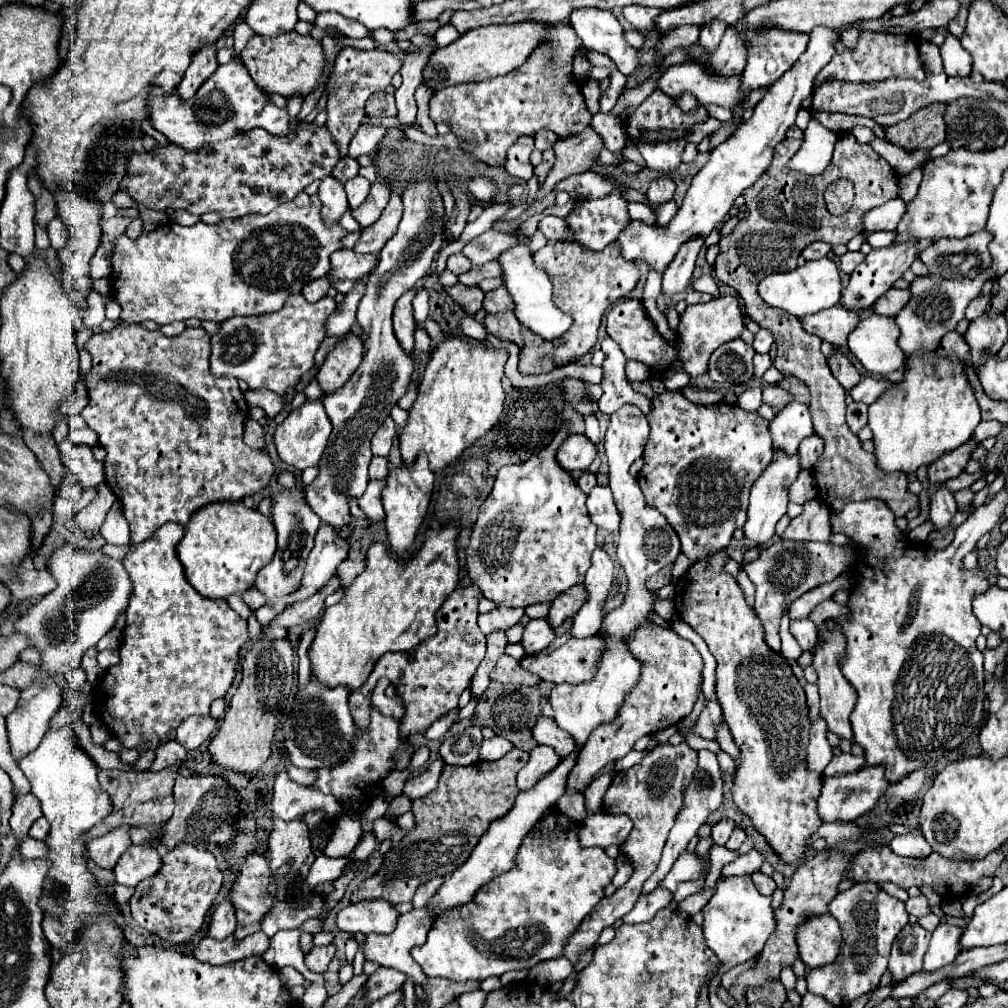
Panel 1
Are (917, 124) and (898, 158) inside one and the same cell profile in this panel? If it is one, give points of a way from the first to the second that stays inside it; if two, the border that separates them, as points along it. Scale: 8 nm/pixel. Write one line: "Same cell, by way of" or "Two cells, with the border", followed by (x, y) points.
Two cells, with the border (885, 139), (886, 141), (888, 141), (888, 143), (892, 143), (892, 145), (896, 145), (896, 147), (901, 147), (906, 151), (928, 151)

